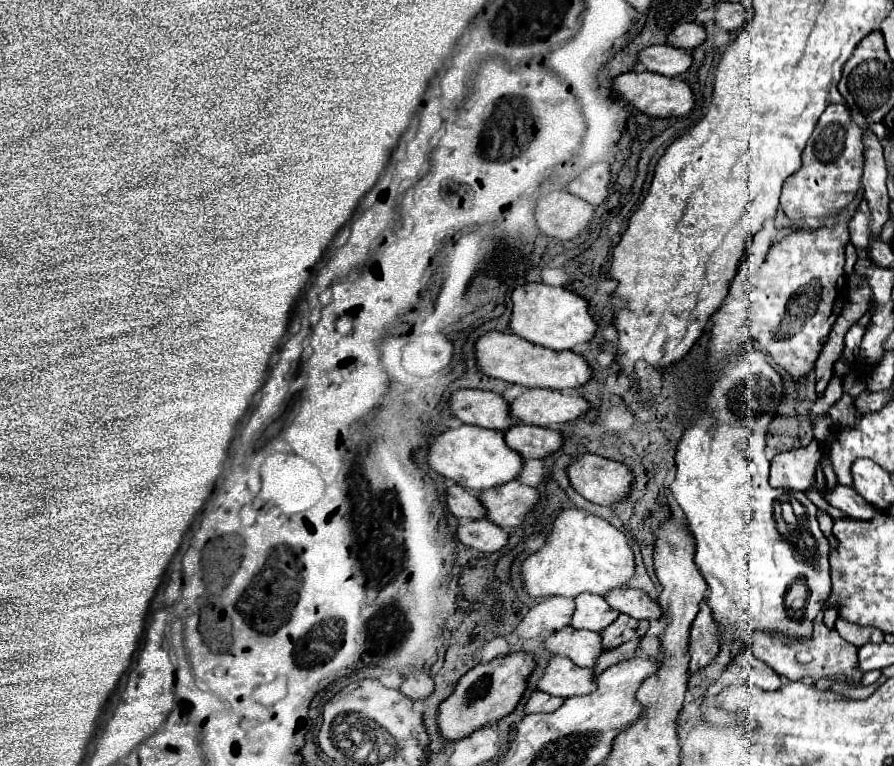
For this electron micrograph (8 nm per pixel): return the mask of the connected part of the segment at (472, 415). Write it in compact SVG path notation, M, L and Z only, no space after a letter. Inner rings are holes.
M458 389L448 399L448 411L462 423L484 429L508 429L512 419L508 413L508 401L498 393L478 389Z

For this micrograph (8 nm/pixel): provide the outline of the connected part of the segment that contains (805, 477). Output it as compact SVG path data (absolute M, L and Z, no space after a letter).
M816 439L806 447L778 453L772 459L770 485L796 491L810 489L816 481L816 467L820 457L822 457L822 443Z

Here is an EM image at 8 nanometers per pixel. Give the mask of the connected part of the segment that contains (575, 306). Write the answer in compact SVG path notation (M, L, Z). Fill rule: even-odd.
M526 283L514 289L512 293L512 315L510 315L510 333L548 347L548 349L572 349L578 343L586 343L596 333L596 321L588 313L588 303L576 293L570 293L564 287L550 287L544 283Z

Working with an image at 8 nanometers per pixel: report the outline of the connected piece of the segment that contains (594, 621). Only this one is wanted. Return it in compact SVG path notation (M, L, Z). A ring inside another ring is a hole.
M582 593L574 599L574 603L576 607L570 623L574 629L588 629L588 631L600 633L620 615L600 595Z

